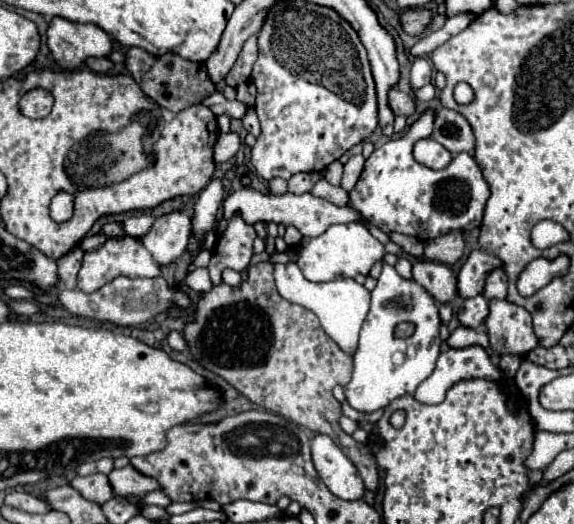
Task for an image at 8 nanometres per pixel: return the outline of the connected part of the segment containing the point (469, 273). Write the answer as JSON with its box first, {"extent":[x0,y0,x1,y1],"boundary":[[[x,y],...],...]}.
{"extent":[458,250,504,298],"boundary":[[[474,250],[468,256],[468,260],[464,262],[464,266],[460,268],[458,296],[472,298],[472,296],[482,294],[484,286],[486,286],[486,276],[496,268],[504,268],[504,264],[498,256],[482,252],[482,250]]]}

